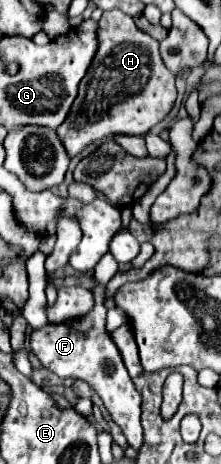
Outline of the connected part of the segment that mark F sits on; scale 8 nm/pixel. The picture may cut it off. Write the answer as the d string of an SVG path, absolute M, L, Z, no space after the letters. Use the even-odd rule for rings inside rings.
M104 286L94 290L94 308L88 316L74 318L72 324L46 324L40 330L34 330L30 344L34 354L40 358L44 368L58 374L60 378L76 378L90 384L90 388L102 398L112 420L124 432L132 448L142 446L142 426L140 426L140 394L134 388L132 378L122 362L122 356L116 344L110 340L106 330L106 306L104 306Z

